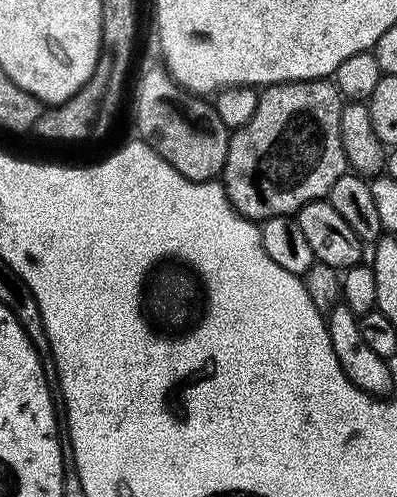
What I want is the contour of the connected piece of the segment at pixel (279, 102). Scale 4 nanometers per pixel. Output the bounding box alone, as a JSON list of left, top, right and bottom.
[222,79,349,221]

